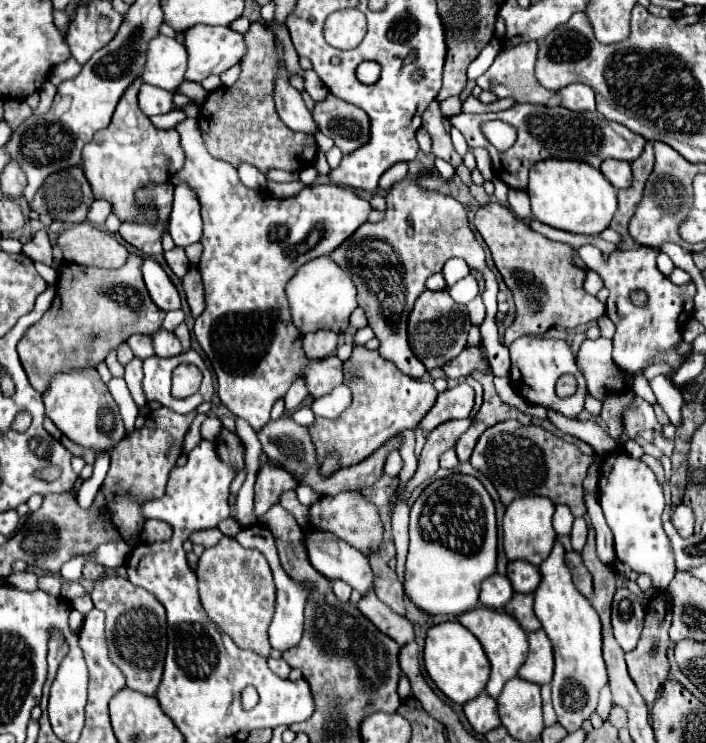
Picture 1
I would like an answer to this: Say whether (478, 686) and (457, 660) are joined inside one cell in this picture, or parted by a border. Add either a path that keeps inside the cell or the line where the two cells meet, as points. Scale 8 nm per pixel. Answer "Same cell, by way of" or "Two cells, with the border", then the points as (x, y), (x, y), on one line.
Same cell, by way of (461, 679)

